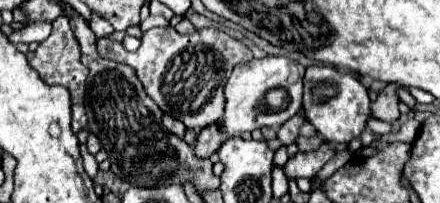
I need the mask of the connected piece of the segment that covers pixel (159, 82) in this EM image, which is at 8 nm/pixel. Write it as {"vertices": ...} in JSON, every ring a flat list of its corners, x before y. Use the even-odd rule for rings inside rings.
{"vertices":[[152,27,142,35,142,45,136,53,128,53,122,43,108,37,98,39,98,53,104,59,130,65,142,81,150,99,164,111,186,125,200,131,206,125,222,119,226,97,224,85,234,65,250,61,252,51,238,39,218,29,198,29,192,35,180,35,174,27]]}

